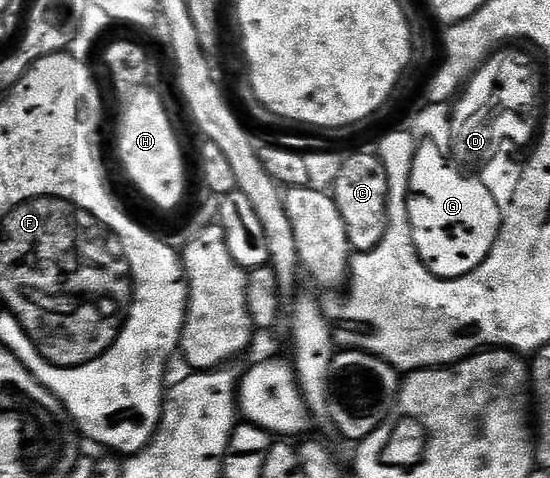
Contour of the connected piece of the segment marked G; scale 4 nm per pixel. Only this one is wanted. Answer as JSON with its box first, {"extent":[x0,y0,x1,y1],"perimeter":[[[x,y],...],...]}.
{"extent":[406,147,498,278],"perimeter":[[[417,147],[414,198],[406,205],[406,215],[414,218],[414,238],[418,238],[414,247],[422,263],[438,278],[459,278],[486,255],[486,246],[494,238],[494,226],[498,226],[498,210],[494,210],[490,194],[478,182],[458,178],[446,166],[446,157],[442,152],[428,155],[426,147]]]}

